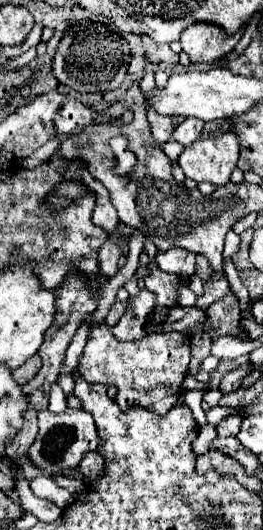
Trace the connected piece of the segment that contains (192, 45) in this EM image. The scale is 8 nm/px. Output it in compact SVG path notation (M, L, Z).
M192 24L188 26L188 30L182 32L180 44L182 44L182 50L188 54L188 58L194 64L196 62L212 64L212 60L220 60L228 52L232 52L240 36L242 32L228 36L224 30L218 30L218 26Z

